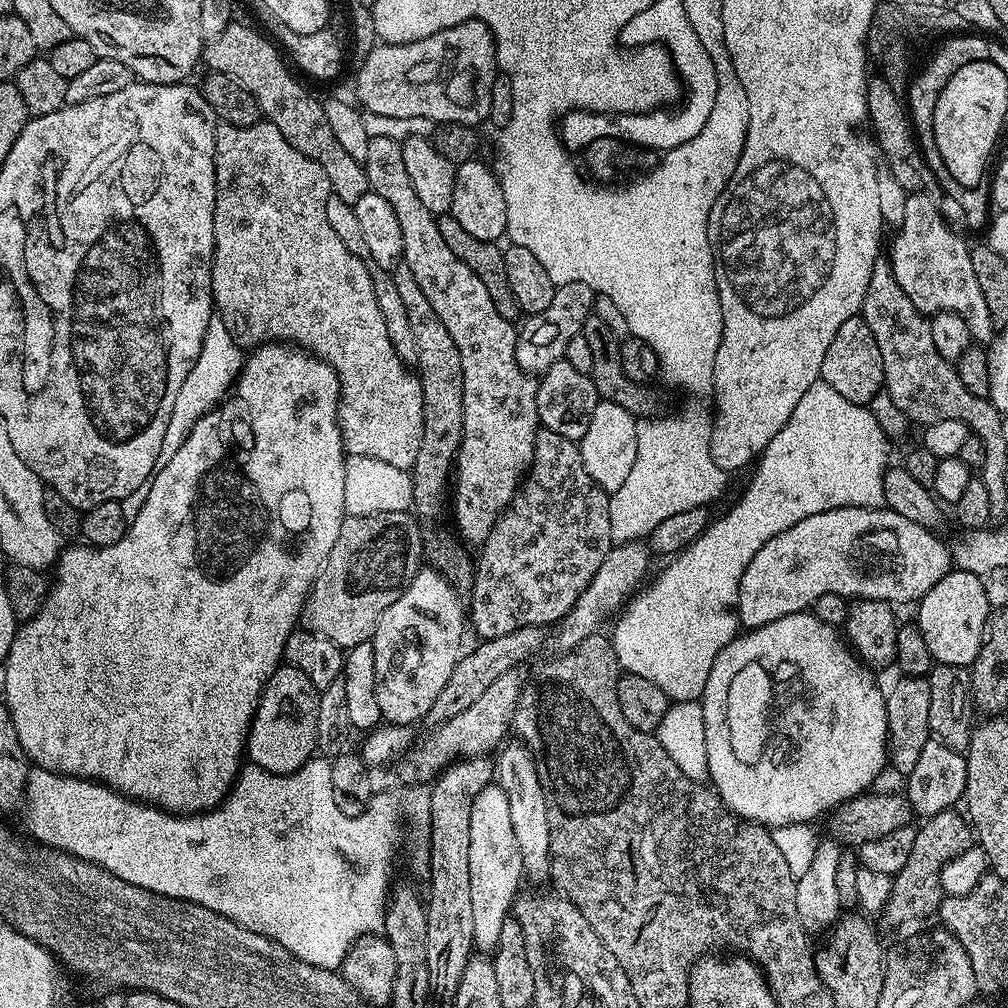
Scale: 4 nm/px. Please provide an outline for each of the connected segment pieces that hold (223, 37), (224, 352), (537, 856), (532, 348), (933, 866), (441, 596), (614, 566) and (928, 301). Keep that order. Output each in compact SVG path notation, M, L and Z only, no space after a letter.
M231 22L217 37L205 43L202 60L205 65L209 64L207 67L211 71L226 74L244 87L258 102L261 117L267 123L278 126L278 130L282 130L282 138L289 140L302 154L306 154L306 158L318 162L318 166L326 170L332 195L355 206L358 198L362 198L362 194L370 190L363 163L350 158L350 154L346 154L346 150L338 146L338 138L334 138L334 130L330 130L330 122L326 122L323 103L319 99L316 101L292 77L293 69L286 63L281 49L269 40L244 24Z
M214 314L208 323L202 350L194 366L190 366L190 374L186 374L186 379L182 381L182 386L178 389L178 399L174 401L174 410L170 410L170 422L166 425L164 439L164 447L169 453L176 452L178 446L186 442L190 430L194 430L198 421L225 399L226 393L235 385L236 377L240 375L245 359L245 353L230 334L230 330L226 330L220 317Z
M515 742L509 748L501 747L500 761L494 764L494 780L506 794L510 804L510 823L514 826L514 838L518 838L518 850L524 859L524 876L532 880L547 881L550 876L550 818L546 806L546 794L538 778L532 752L523 743Z
M566 282L557 287L554 302L542 314L528 316L516 333L516 361L529 374L542 374L554 362L564 359L564 351L570 340L581 335L584 323L594 312L594 293L586 282Z
M949 810L934 814L916 828L914 846L910 849L910 858L902 870L892 877L890 898L886 902L882 919L888 924L904 924L907 920L916 920L919 916L937 915L941 900L945 894L940 881L940 871L947 860L953 860L958 854L973 847L974 829L959 811Z
M421 570L376 623L376 635L370 642L374 646L378 706L381 717L387 723L412 726L415 725L415 720L423 721L430 706L434 706L434 698L438 698L442 686L446 686L446 678L450 678L456 661L462 655L460 639L464 636L464 628L466 632L466 608L465 605L464 608L460 605L459 599L461 597L445 576L435 570Z
M631 540L629 544L616 544L608 551L606 562L598 566L598 574L590 578L584 593L576 599L574 606L555 629L556 644L560 647L561 653L571 652L586 638L597 635L599 628L596 627L612 611L615 613L641 587L640 579L648 572L648 556L650 557L649 545L638 540Z
M909 195L906 214L902 214L902 222L895 229L892 249L886 252L892 265L892 276L918 311L925 314L958 314L966 322L973 341L991 341L994 325L990 310L986 310L986 298L982 298L982 290L978 287L978 278L974 278L974 262L969 245L964 245L963 238L952 233L943 214L936 209L935 202L924 195Z

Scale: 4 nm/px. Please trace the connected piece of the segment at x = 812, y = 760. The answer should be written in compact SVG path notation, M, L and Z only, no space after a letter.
M808 610L786 614L786 618L766 622L766 626L749 628L733 636L732 641L718 654L718 658L714 658L714 666L710 666L710 678L706 678L702 697L708 763L707 779L721 802L740 819L750 820L754 824L762 824L773 829L787 824L816 822L823 812L831 813L848 800L852 800L855 796L863 796L869 791L875 785L872 783L879 778L880 771L888 764L888 715L884 701L886 692L883 687L880 689L876 685L872 672L873 669L845 643L837 629L826 626L826 622L818 622L818 618Z

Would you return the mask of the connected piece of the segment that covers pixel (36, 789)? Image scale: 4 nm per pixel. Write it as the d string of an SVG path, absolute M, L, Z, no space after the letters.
M313 758L305 762L301 768L294 770L290 774L285 776L276 776L273 772L267 772L264 768L257 768L255 766L244 766L240 769L239 776L236 777L236 783L232 785L231 792L220 801L219 804L214 808L208 809L207 812L201 812L199 814L173 814L171 812L166 812L162 808L157 808L150 804L145 804L139 800L133 800L131 796L123 796L121 792L116 791L114 788L109 788L107 784L101 784L95 780L86 780L83 776L64 776L61 772L51 772L45 768L38 768L35 766L29 767L28 770L28 784L24 788L24 801L22 804L24 812L24 820L28 823L28 832L33 836L33 841L39 842L45 848L51 848L57 852L68 852L71 856L77 856L80 860L85 860L91 864L96 864L99 868L104 868L110 874L114 874L118 878L122 878L122 882L130 882L134 886L138 886L142 890L150 890L154 894L159 896L168 896L172 900L188 900L191 904L201 904L206 906L210 910L214 910L218 914L222 914L226 918L230 918L234 922L238 922L243 926L243 928L249 928L254 930L258 934L262 934L266 938L270 938L274 942L278 942L286 950L290 950L293 954L298 957L302 962L307 964L313 964L319 968L330 968L333 970L339 969L340 963L346 958L346 954L350 950L350 946L354 941L356 941L359 936L370 936L376 933L379 933L384 926L384 914L388 906L390 899L390 883L388 884L388 879L392 876L392 859L396 856L396 827L399 826L400 820L405 820L406 823L412 827L412 832L414 835L420 839L420 842L427 841L428 839L428 819L430 818L430 791L427 787L424 786L399 786L393 792L380 792L377 791L373 795L372 800L366 806L366 810L362 814L357 816L347 816L342 814L336 808L336 803L332 797L332 787L330 786L330 770L332 769L331 763L324 758Z

